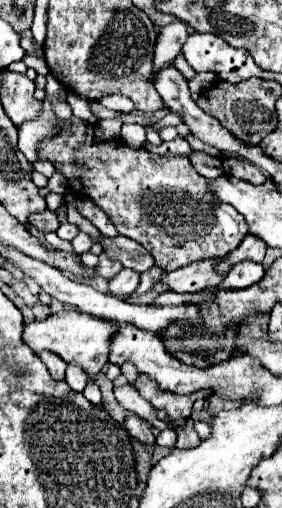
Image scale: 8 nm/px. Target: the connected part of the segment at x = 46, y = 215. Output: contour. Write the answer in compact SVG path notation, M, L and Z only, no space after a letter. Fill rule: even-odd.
M42 211L42 213L32 213L30 215L30 223L34 229L38 229L40 233L48 233L48 231L56 231L60 227L60 221L56 217L54 211Z

